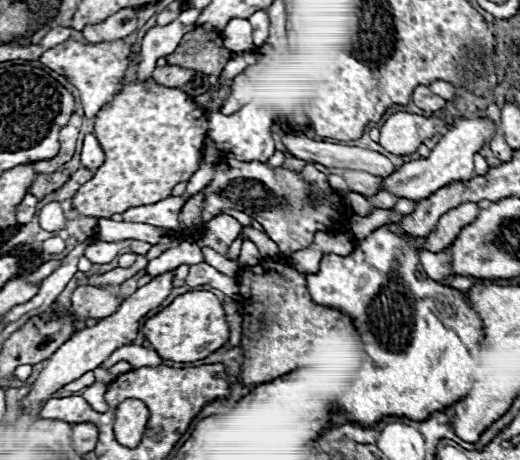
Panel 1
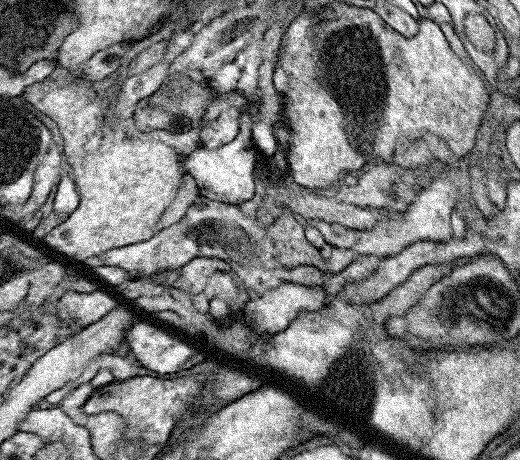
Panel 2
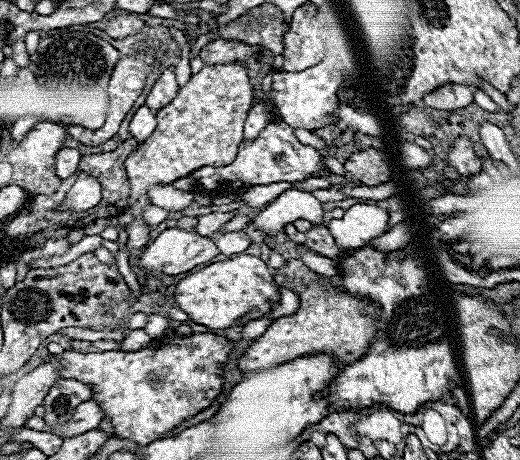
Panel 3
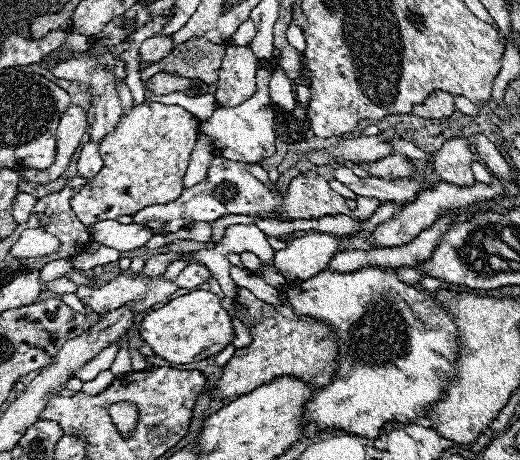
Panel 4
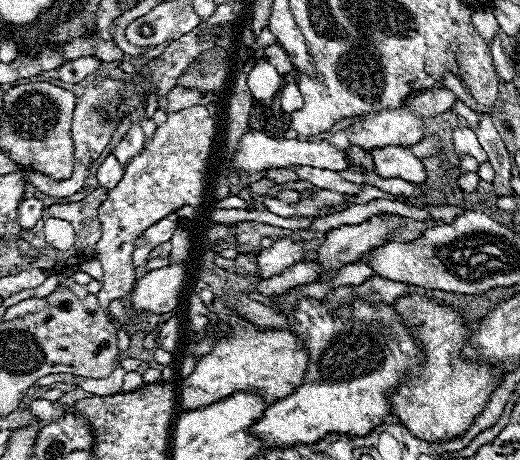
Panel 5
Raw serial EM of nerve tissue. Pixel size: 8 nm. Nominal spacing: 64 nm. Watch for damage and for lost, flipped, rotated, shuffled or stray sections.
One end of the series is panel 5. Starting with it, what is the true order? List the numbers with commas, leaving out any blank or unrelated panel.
5, 3, 4, 2, 1

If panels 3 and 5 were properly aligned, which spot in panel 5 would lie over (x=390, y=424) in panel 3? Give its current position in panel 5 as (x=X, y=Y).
(x=342, y=448)

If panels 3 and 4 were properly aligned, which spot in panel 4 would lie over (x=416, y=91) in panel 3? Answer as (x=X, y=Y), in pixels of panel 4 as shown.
(x=406, y=102)

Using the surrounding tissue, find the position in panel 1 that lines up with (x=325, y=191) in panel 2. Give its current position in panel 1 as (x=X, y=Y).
(x=347, y=141)

